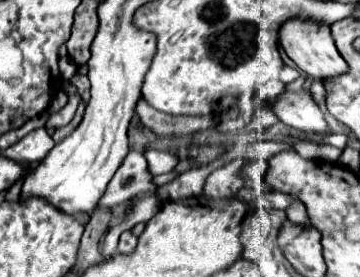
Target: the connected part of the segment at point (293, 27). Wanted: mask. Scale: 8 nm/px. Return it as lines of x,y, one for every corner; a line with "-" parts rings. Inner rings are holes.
289,18
279,26
279,46
311,78
327,78
343,72
343,60
335,50
329,26
311,18

